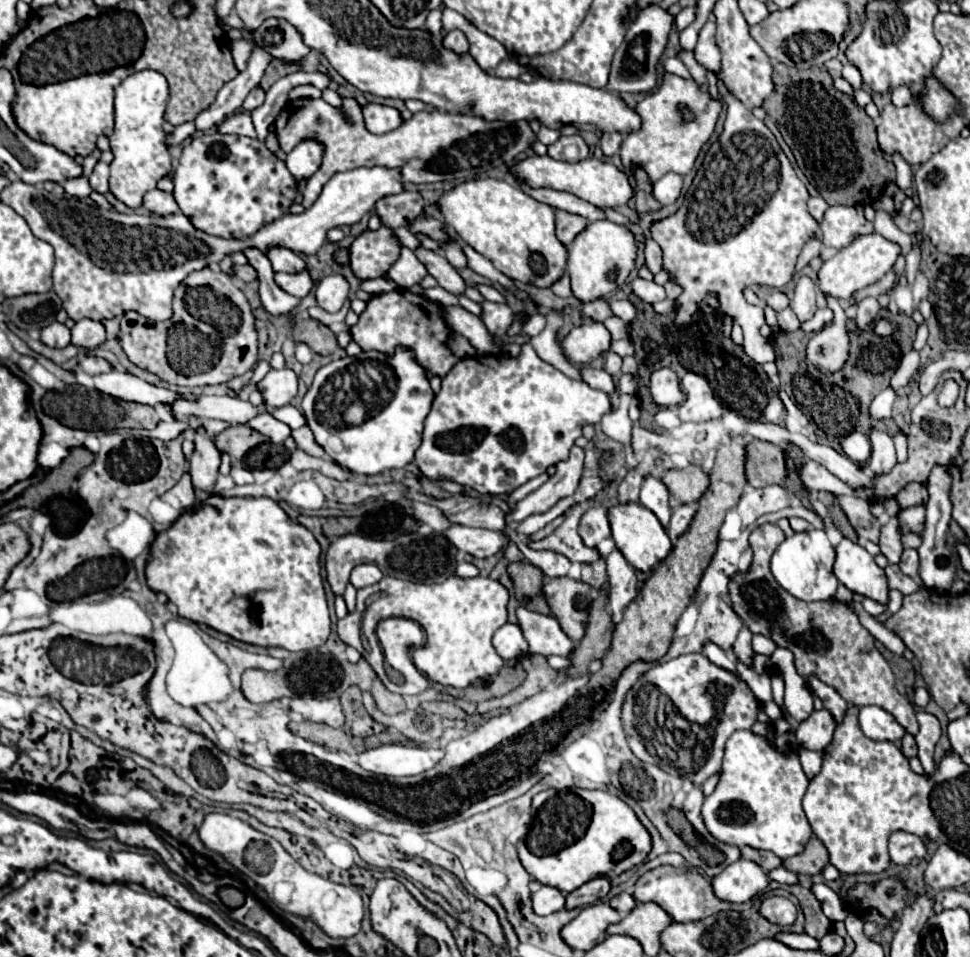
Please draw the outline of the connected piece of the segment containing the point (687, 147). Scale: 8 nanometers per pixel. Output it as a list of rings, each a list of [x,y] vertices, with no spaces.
[[[665,73],[659,89],[645,95],[635,105],[635,113],[641,117],[641,129],[623,137],[621,161],[625,169],[633,171],[635,165],[641,165],[649,173],[651,181],[661,179],[669,171],[687,175],[693,169],[701,147],[713,135],[721,109],[721,99],[713,99],[709,91],[703,91],[695,79],[683,79],[679,75]]]

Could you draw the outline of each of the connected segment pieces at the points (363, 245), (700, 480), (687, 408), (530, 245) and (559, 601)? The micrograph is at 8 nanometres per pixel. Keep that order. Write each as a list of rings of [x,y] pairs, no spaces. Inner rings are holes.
[[[367,229],[351,245],[351,269],[359,279],[383,277],[391,263],[399,257],[399,249],[401,247],[395,241],[391,229]]]
[[[689,465],[685,469],[671,469],[661,479],[671,493],[671,507],[685,503],[695,503],[709,489],[709,473],[699,465]]]
[[[689,371],[681,379],[681,389],[683,389],[683,393],[687,393],[687,399],[677,407],[679,419],[703,423],[703,421],[721,417],[723,409],[721,409],[719,401],[713,397],[713,389],[709,387],[709,383],[703,375]]]
[[[473,179],[439,199],[447,225],[507,277],[549,289],[565,275],[567,249],[555,237],[555,211],[503,179]]]
[[[559,577],[545,583],[543,593],[563,631],[571,639],[581,641],[587,629],[589,607],[593,601],[591,597],[593,587],[589,583],[571,577]]]

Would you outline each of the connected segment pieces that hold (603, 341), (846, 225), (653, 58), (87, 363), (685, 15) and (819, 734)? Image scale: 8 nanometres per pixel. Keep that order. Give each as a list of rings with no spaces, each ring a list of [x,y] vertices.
[[[583,323],[575,327],[563,341],[563,353],[575,363],[591,363],[601,353],[609,351],[611,333],[603,323]]]
[[[861,203],[849,207],[829,207],[821,221],[823,245],[829,249],[841,249],[857,235],[867,235],[871,231],[873,223],[865,219]]]
[[[651,3],[643,9],[637,11],[637,17],[631,21],[629,31],[625,35],[625,41],[617,49],[617,55],[613,57],[613,67],[609,75],[609,91],[621,93],[621,91],[631,91],[631,93],[645,93],[651,91],[657,83],[657,61],[663,55],[663,49],[667,45],[667,35],[673,27],[673,17],[669,11],[665,11],[659,3]]]
[[[91,355],[81,357],[81,359],[79,359],[79,367],[81,367],[85,373],[89,373],[89,375],[99,375],[99,373],[105,373],[105,371],[111,369],[111,365],[109,365],[105,359],[101,359],[101,357],[91,357]]]
[[[687,7],[687,9],[681,9],[679,15],[675,17],[675,25],[677,25],[677,31],[683,31],[689,23],[695,21],[695,7]]]
[[[821,709],[813,711],[809,719],[799,723],[799,727],[795,729],[795,737],[803,749],[823,751],[831,743],[835,729],[837,729],[835,717],[827,709]]]

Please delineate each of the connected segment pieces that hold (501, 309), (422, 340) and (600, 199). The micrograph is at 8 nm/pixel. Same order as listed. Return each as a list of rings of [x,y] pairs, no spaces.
[[[483,301],[479,303],[483,313],[481,313],[481,321],[485,323],[487,331],[499,337],[505,337],[509,323],[513,323],[513,311],[507,303],[491,303],[491,301]]]
[[[397,289],[391,293],[375,295],[367,301],[367,309],[359,315],[359,323],[351,327],[353,341],[361,345],[363,351],[381,351],[391,355],[395,345],[405,345],[415,351],[417,361],[429,371],[429,377],[443,377],[459,359],[451,355],[445,341],[449,337],[449,329],[439,313],[441,305],[423,299],[421,295],[413,295],[407,289]]]
[[[533,155],[533,157],[527,157],[525,161],[517,163],[511,169],[511,175],[521,177],[531,187],[549,187],[549,189],[573,193],[575,197],[579,197],[591,205],[597,205],[597,207],[623,207],[635,197],[631,177],[623,169],[617,169],[613,163],[601,161],[595,157],[585,159],[581,163],[565,163],[565,161],[555,161],[549,155],[543,155],[543,157]]]

